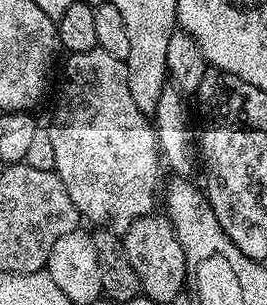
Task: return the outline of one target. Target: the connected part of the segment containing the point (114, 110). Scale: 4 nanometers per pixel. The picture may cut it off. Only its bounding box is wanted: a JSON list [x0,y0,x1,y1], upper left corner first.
[48,49,164,236]

